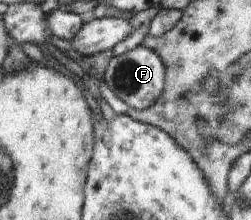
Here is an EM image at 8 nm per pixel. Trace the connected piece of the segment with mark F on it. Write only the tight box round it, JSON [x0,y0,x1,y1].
[102,44,165,110]

